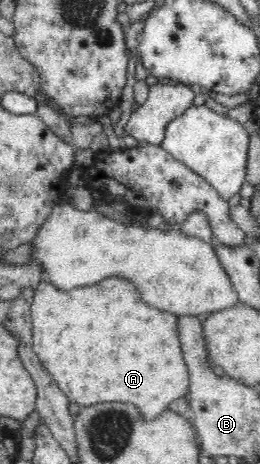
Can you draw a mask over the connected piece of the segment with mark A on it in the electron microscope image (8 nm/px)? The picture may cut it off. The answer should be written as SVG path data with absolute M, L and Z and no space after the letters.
M110 277L90 286L74 287L70 291L58 291L49 282L40 282L35 289L33 290L34 300L32 300L29 309L31 311L31 349L36 353L43 367L52 375L52 378L58 383L58 386L71 403L79 404L80 407L88 407L102 402L126 402L134 405L139 412L142 412L141 415L148 420L168 410L169 404L173 400L188 394L188 369L183 357L183 350L180 350L181 344L180 340L178 340L178 332L174 330L178 316L150 307L140 301L139 295L132 288L130 281L123 280L120 277Z

